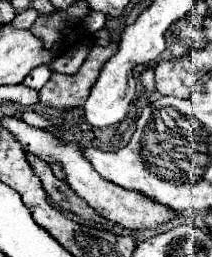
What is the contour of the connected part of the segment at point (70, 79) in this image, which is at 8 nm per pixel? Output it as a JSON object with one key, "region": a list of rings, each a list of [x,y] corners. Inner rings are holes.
{"region":[[[111,42],[109,46],[93,46],[81,70],[73,76],[53,72],[49,82],[39,92],[39,98],[41,98],[39,102],[51,108],[59,108],[59,110],[83,106],[85,98],[89,96],[91,86],[95,84],[101,72],[101,64],[105,64],[115,54],[117,48],[119,48],[117,42]]]}

